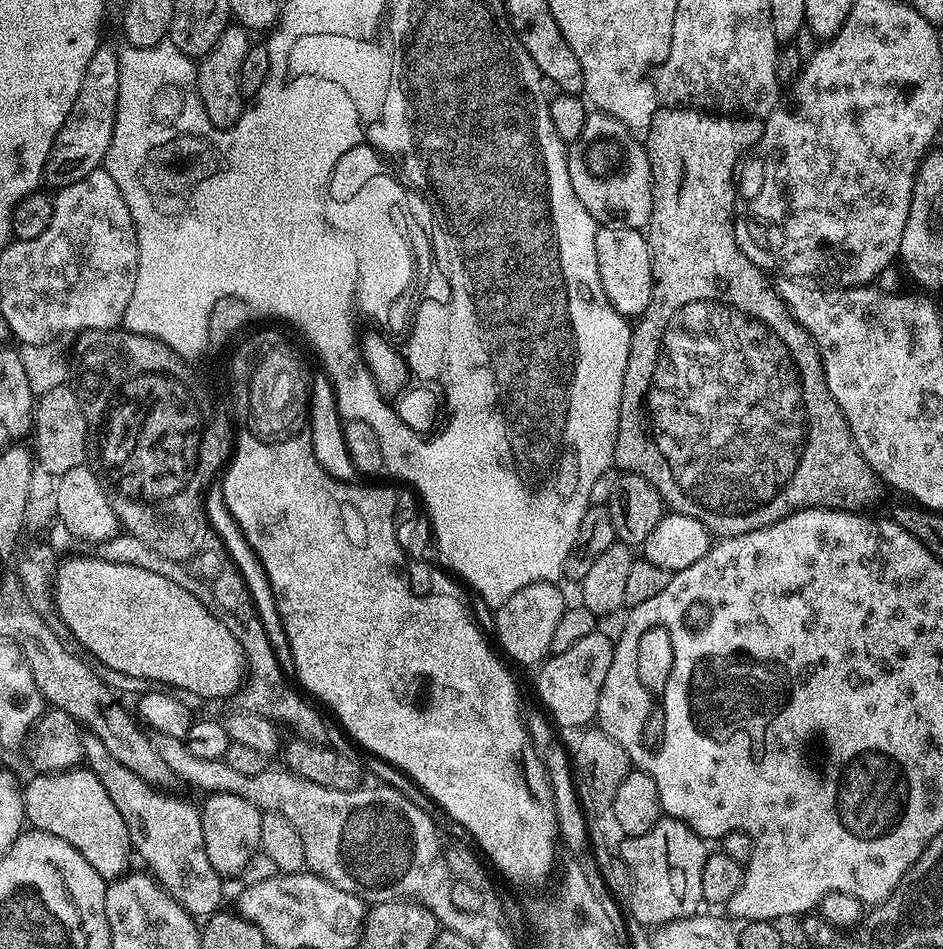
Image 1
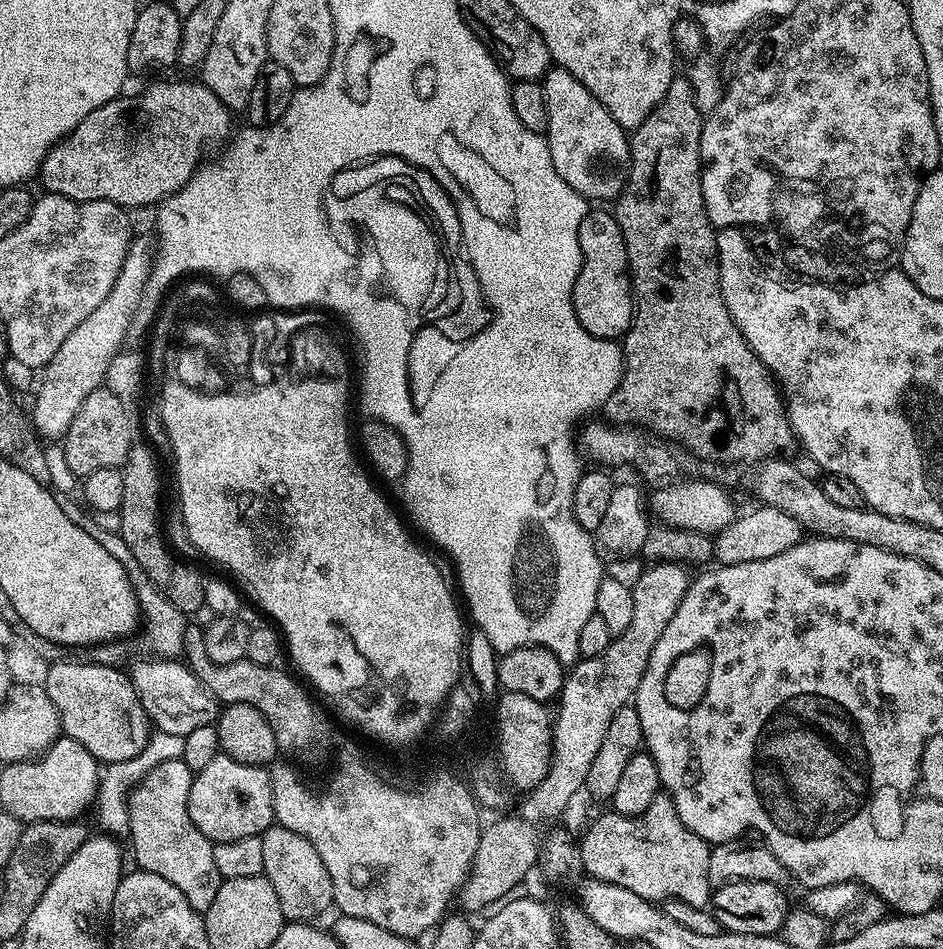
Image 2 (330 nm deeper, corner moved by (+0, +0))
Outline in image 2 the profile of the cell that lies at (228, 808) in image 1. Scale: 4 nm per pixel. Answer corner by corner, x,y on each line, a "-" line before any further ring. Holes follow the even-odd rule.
218,755
206,770
195,773
188,799
190,818
206,838
217,844
238,838
260,837
272,827
272,787
268,768
234,762
234,758

